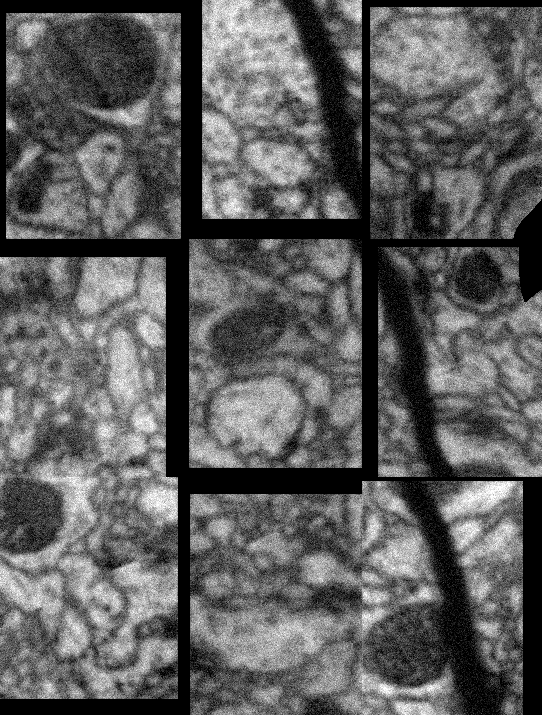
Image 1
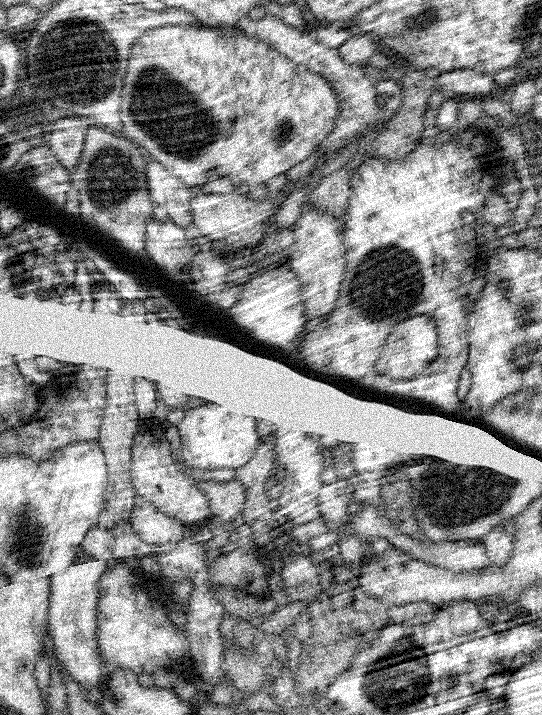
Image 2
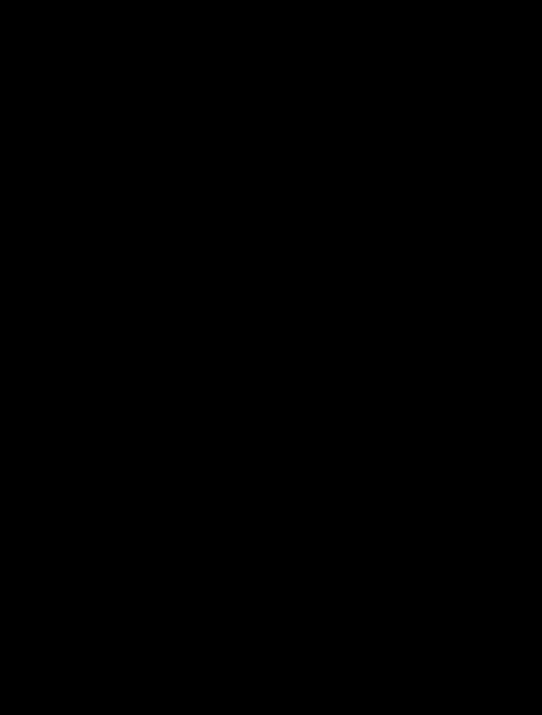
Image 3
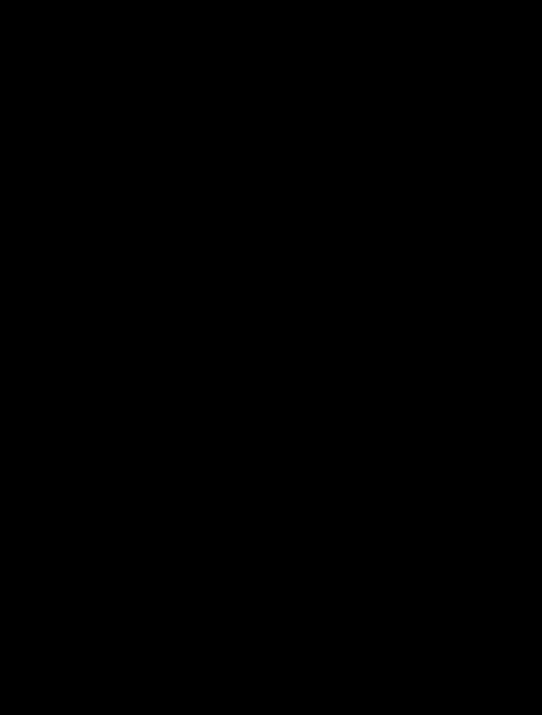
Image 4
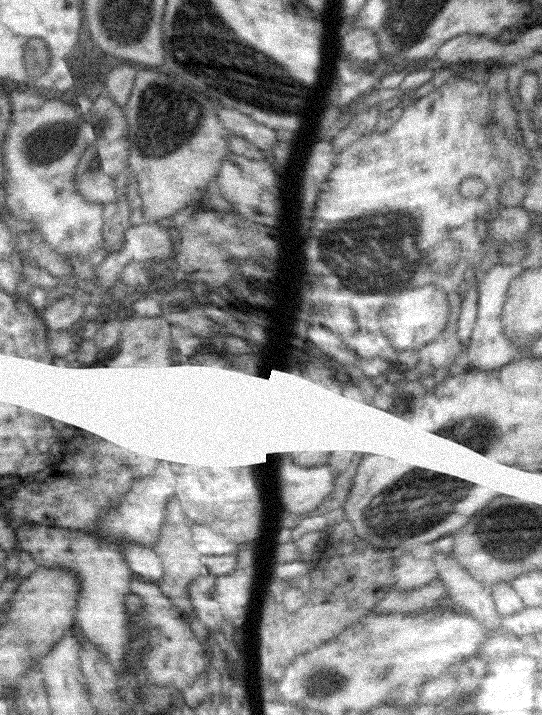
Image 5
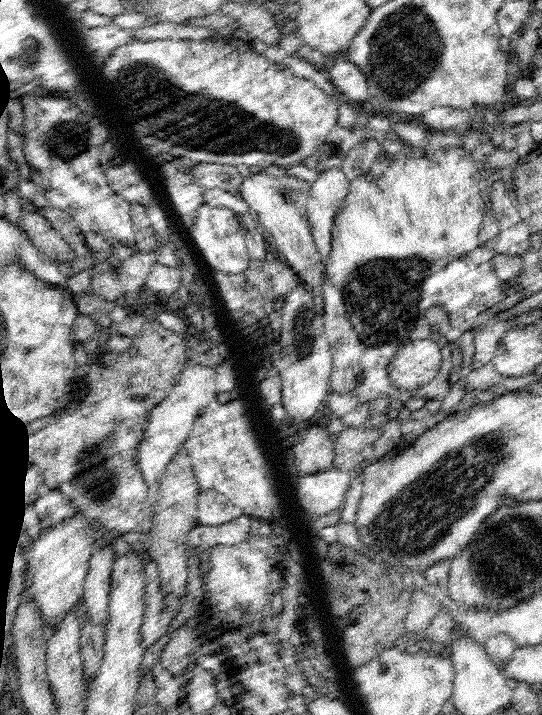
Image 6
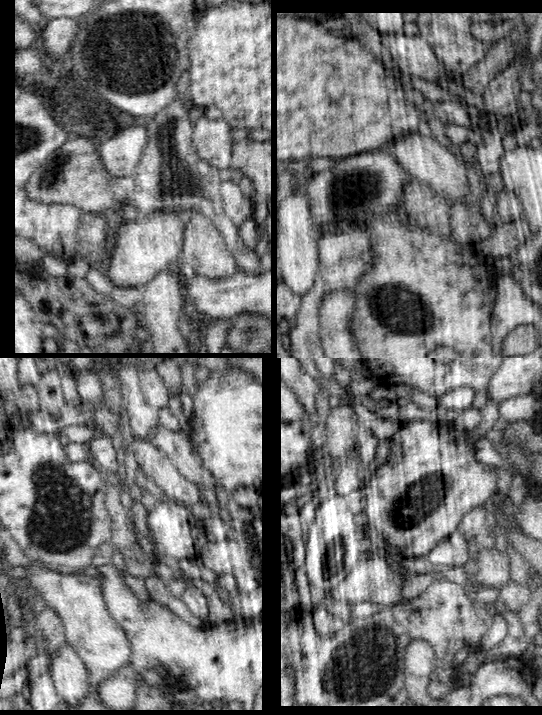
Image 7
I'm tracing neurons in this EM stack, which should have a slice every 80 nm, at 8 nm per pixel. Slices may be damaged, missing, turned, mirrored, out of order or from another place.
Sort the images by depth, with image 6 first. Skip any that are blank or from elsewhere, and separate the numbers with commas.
6, 5, 2, 1, 7

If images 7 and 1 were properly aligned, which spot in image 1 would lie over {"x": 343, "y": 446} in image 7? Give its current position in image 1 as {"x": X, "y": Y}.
{"x": 346, "y": 423}

